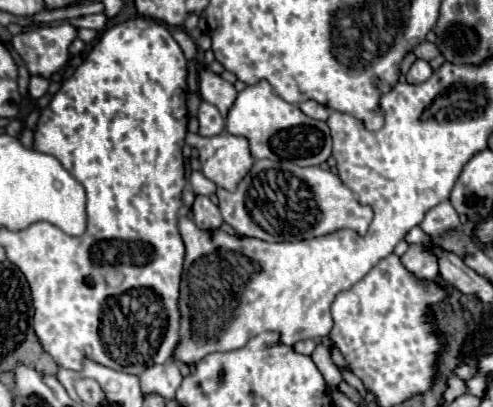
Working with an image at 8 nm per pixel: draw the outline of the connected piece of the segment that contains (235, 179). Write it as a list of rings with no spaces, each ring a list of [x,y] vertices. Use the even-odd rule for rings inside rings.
[[[188,132],[185,143],[198,148],[202,174],[210,178],[216,186],[234,190],[252,168],[252,154],[246,138],[232,134],[218,134],[212,138],[200,138],[197,133]],[[191,139],[191,140],[187,140]]]

